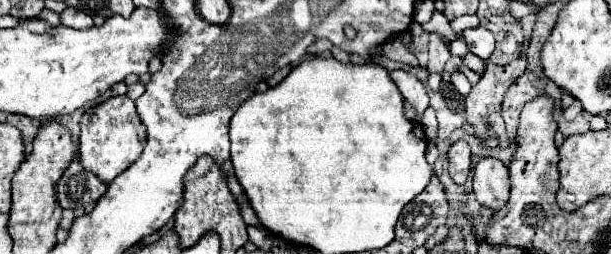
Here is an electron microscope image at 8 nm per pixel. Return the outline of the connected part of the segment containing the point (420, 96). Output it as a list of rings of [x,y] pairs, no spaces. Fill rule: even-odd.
[[[393,70],[393,72],[389,72],[389,76],[391,76],[391,80],[397,84],[399,92],[403,94],[403,98],[405,98],[419,114],[423,114],[423,112],[427,110],[427,106],[429,106],[429,94],[427,94],[423,82],[419,82],[413,74],[409,74],[409,72],[405,72],[405,70]]]

